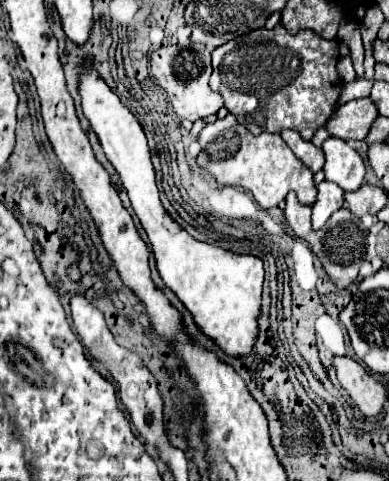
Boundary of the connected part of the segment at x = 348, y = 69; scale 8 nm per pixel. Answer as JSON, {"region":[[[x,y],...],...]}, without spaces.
{"region":[[[348,56],[348,59],[339,59],[336,67],[343,82],[347,83],[356,79],[356,73],[350,56]]]}

